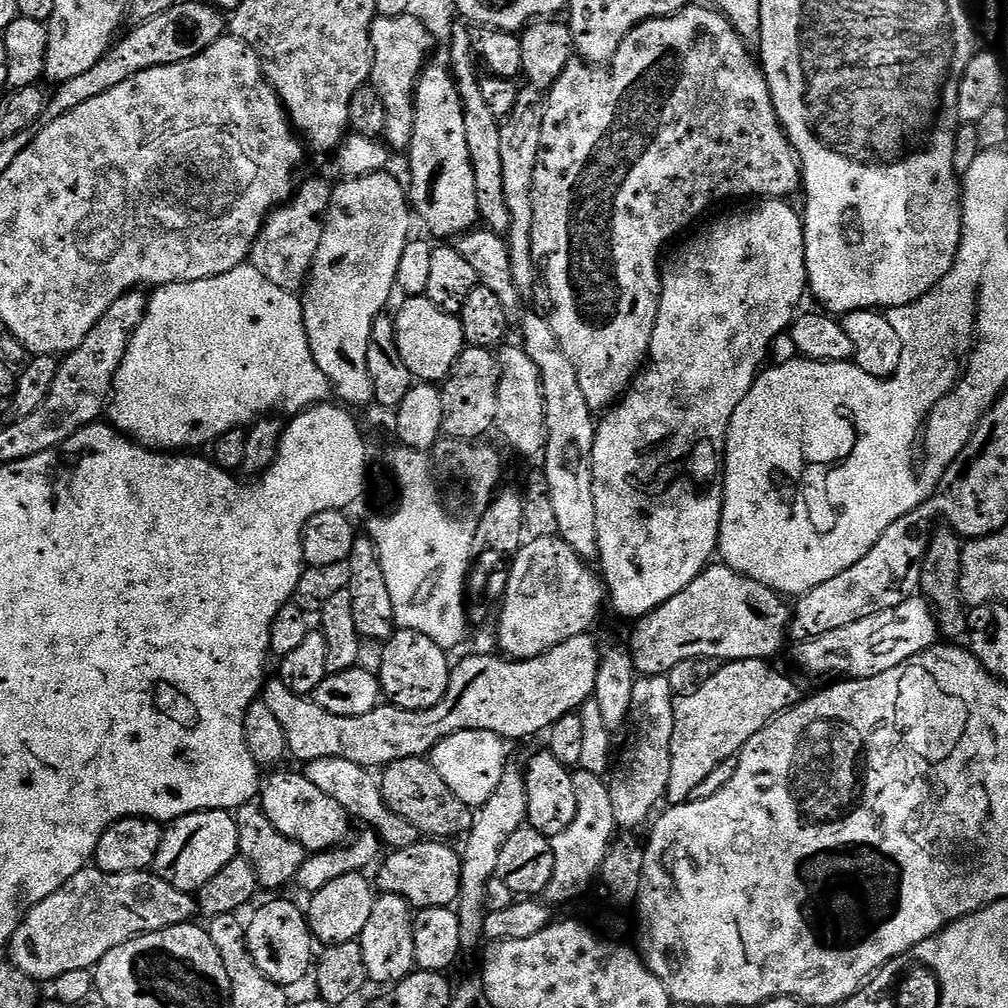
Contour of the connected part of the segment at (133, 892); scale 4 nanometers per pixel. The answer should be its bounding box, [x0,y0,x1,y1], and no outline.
[10,866,197,982]

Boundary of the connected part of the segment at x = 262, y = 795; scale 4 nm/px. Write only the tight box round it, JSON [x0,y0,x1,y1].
[258,771,349,853]

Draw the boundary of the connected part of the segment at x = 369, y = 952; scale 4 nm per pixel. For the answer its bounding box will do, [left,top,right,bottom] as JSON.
[358,892,416,985]

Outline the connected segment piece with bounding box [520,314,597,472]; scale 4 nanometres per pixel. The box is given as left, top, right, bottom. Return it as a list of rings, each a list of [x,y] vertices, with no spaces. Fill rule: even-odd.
[[[547,315],[524,316],[520,320],[520,336],[524,353],[538,366],[540,385],[544,395],[544,413],[548,427],[548,446],[542,453],[543,467],[552,464],[552,468],[568,468],[568,464],[576,464],[576,472],[580,468],[588,468],[588,436],[596,436],[597,421],[592,420],[594,409],[586,402],[586,394],[582,394],[582,386],[578,382],[578,374],[566,358],[558,338],[551,329]]]

